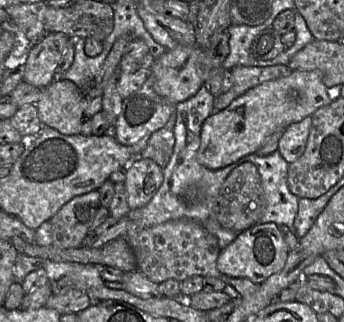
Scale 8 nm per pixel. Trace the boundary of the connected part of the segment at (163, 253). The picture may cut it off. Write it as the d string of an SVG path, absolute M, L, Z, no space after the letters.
M178 219L142 229L132 236L124 237L131 247L135 259L136 270L149 280L160 284L168 279L182 282L190 277L200 275L222 279L232 285L240 297L253 294L260 286L246 278L233 278L221 273L217 268L217 259L221 249L218 239L202 225L190 219Z

